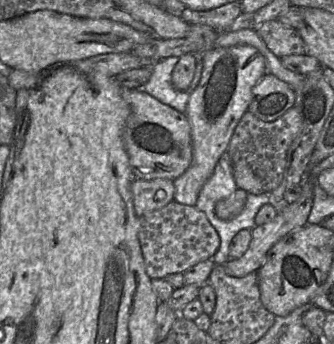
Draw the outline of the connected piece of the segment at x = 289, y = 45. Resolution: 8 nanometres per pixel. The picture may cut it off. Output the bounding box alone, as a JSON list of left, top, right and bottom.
[258,19,305,58]

